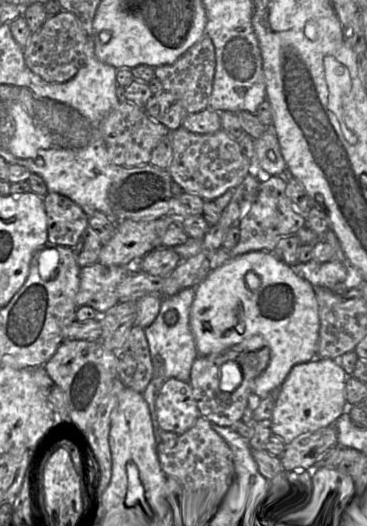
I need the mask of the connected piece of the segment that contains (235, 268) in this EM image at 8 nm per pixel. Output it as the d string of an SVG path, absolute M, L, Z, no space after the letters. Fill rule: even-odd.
M251 251L236 256L213 270L195 288L189 323L201 356L220 353L253 336L264 339L265 346L270 350L270 361L253 383L252 404L267 396L278 398L279 390L293 366L319 358L320 319L314 286L273 253ZM250 271L260 279L260 285L255 290L250 290L245 283L245 275Z

